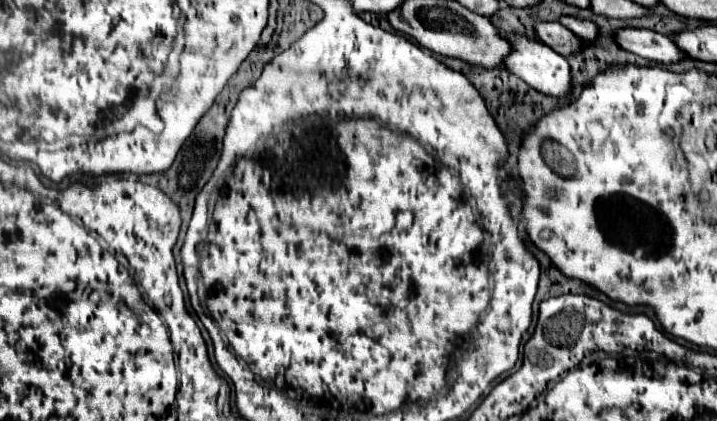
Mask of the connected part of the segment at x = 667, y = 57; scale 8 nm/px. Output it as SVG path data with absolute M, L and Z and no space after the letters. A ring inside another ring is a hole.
M622 28L616 32L616 42L632 54L638 54L646 60L658 64L676 64L684 60L684 52L676 48L676 42L670 36L658 34L644 28Z

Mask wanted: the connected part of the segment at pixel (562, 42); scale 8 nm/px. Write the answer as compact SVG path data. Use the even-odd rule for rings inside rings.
M540 22L536 26L536 36L562 56L572 56L572 52L576 52L576 48L584 44L572 30L564 28L560 22Z

